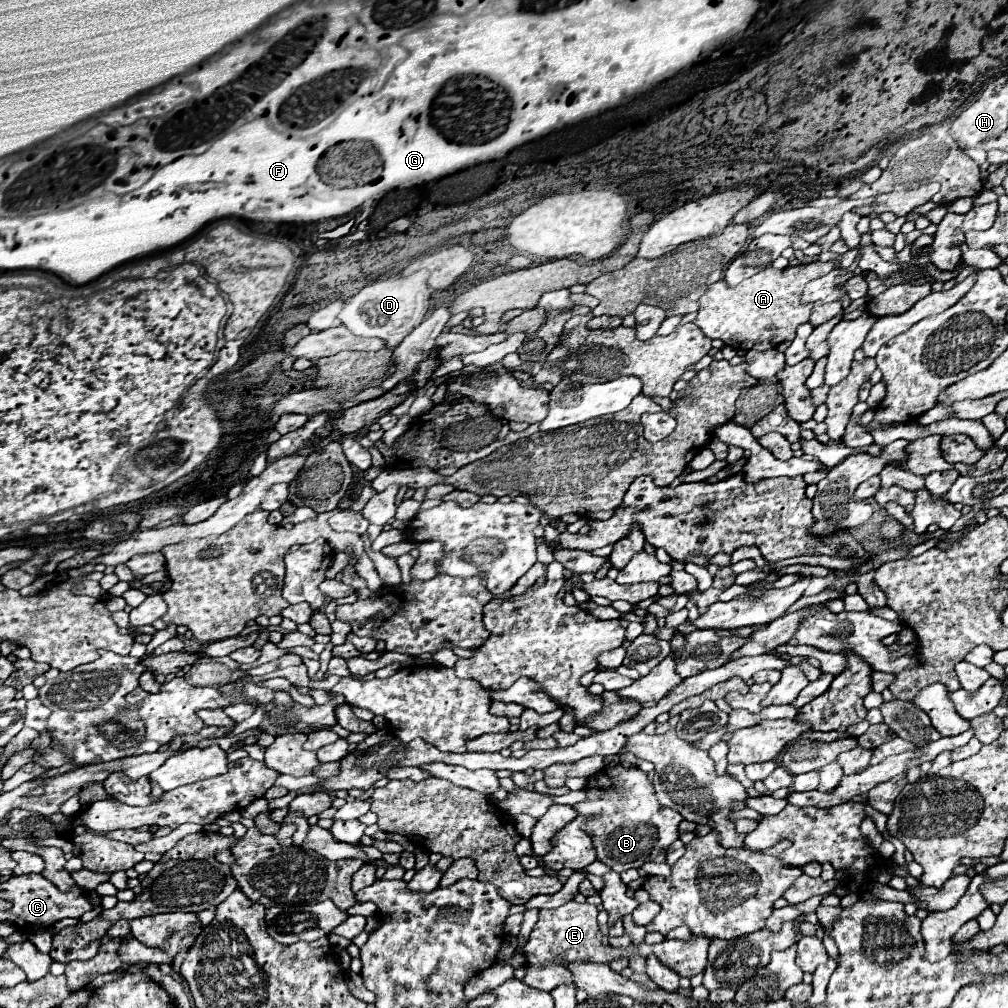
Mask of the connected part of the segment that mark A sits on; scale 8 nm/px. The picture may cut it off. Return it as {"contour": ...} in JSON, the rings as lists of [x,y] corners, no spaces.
{"contour":[[[821,260],[811,264],[787,266],[783,270],[767,266],[765,270],[743,280],[735,288],[729,288],[723,280],[715,282],[699,300],[701,306],[695,324],[703,330],[705,336],[719,338],[735,350],[775,348],[785,340],[793,340],[797,326],[809,321],[813,304],[799,304],[799,296],[805,284],[823,274],[829,274],[833,268],[833,262]]]}

